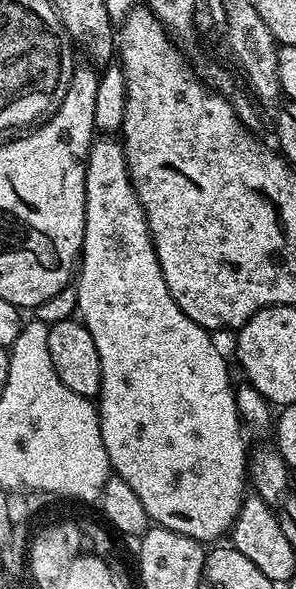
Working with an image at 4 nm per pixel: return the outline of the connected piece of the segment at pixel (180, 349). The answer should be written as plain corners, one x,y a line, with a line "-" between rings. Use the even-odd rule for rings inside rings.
113,136
98,137
89,149
89,159
85,165
85,234
81,237
79,273
76,275
75,285
78,290
76,313
80,321
84,322
87,332
91,332
91,340
95,340
95,352
99,352
101,365
99,417
103,448
107,448
112,473
126,481
128,487
139,496
150,523
179,532
183,536
191,536
202,544
216,543
221,540
216,538
221,538
224,534
226,537
232,531
239,508
247,497
245,491
245,488
247,490
247,447
245,448
245,438
241,435
243,423
241,414
237,410
235,382
229,379
229,366
225,363
220,348
213,343
214,335
199,324
195,324
195,320
187,317
179,308
179,304
175,304
163,280
163,272
159,268
159,260
153,247
153,237
149,234
147,216
139,204
139,196
129,179
124,145

